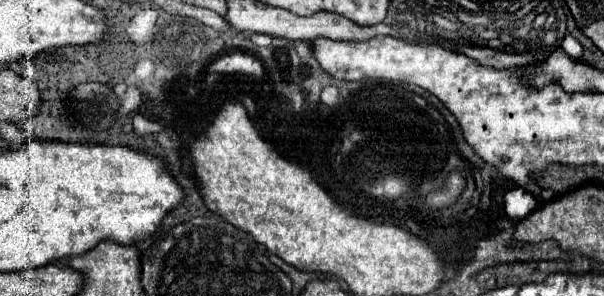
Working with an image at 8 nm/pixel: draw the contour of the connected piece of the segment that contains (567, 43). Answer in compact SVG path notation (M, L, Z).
M567 35L562 41L561 48L573 58L581 58L583 54L582 45L571 35Z

